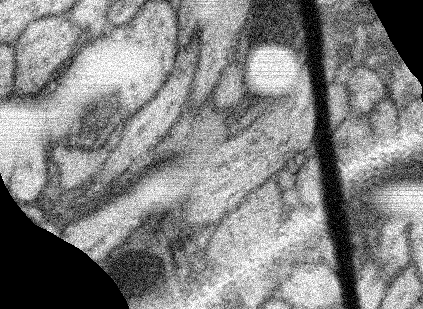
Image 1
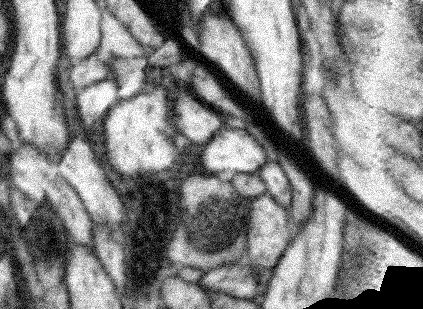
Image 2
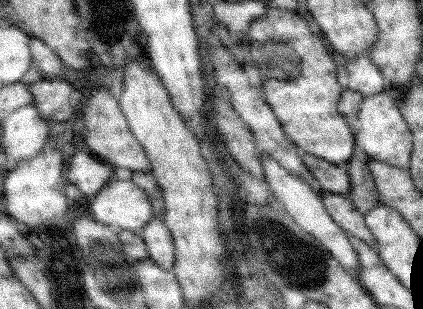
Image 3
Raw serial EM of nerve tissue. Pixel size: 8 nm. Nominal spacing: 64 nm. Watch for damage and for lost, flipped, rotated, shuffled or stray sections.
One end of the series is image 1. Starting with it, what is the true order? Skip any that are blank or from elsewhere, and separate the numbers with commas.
1, 3, 2

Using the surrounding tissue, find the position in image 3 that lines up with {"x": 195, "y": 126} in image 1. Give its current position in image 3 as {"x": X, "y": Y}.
{"x": 225, "y": 131}

